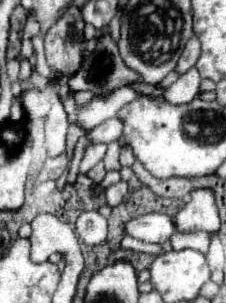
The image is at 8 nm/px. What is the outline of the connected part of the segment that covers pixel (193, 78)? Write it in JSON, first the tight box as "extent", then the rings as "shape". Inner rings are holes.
{"extent":[164,68,200,104],"shape":[[[190,68],[186,74],[182,74],[182,76],[164,92],[164,98],[166,98],[170,104],[186,104],[186,102],[190,102],[192,98],[196,98],[196,96],[200,94],[198,86],[200,86],[198,70],[196,70],[196,68]]]}

